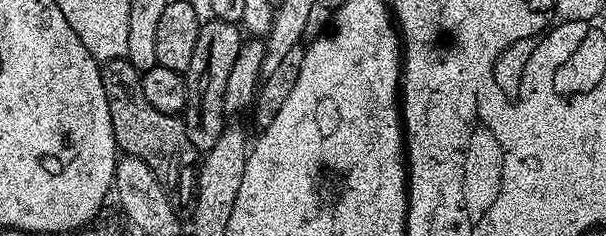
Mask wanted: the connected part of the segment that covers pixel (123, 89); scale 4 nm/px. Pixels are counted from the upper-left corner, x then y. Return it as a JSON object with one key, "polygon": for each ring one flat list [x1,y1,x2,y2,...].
{"polygon":[[126,58,102,63,101,84,105,84,105,100,109,100,109,120,113,120,115,144,124,155,145,160,163,189,176,203,182,204,196,189,197,163,201,154,193,148,193,140,189,140,182,117,157,112,157,108,145,100,145,92,141,92,142,79,141,71]]}

